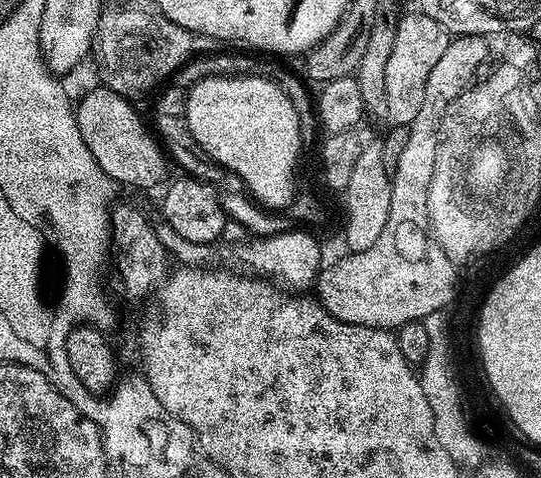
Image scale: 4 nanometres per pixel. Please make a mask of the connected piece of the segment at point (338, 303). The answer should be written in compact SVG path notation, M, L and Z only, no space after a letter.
M473 35L454 36L450 40L447 51L443 51L427 78L427 87L423 87L419 115L415 115L408 125L410 134L391 176L391 209L379 239L367 251L346 252L345 257L339 258L334 265L326 264L318 273L315 300L336 321L396 331L412 321L424 322L426 317L451 305L449 295L457 293L459 285L453 281L453 271L445 257L425 235L423 202L433 167L433 129L437 126L438 113L465 85L473 69L477 70L477 61L481 61L481 57L485 57L485 45L473 41Z

